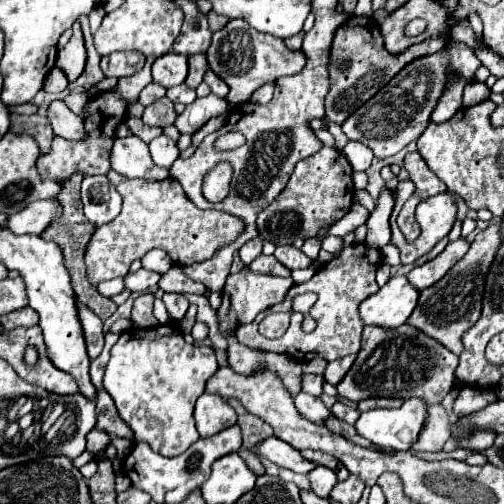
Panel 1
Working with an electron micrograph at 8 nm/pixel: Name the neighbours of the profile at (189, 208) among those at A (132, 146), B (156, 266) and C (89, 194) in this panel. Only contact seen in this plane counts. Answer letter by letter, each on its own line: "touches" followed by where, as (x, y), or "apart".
A: touches (138, 178)
B: touches (161, 249)
C: touches (121, 202)

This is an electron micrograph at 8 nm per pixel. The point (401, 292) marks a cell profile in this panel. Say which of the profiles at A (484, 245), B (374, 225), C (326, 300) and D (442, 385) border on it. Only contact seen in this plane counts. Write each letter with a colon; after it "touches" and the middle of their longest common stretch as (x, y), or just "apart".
A: touches (415, 307)
B: apart
C: touches (360, 303)
D: touches (384, 327)

